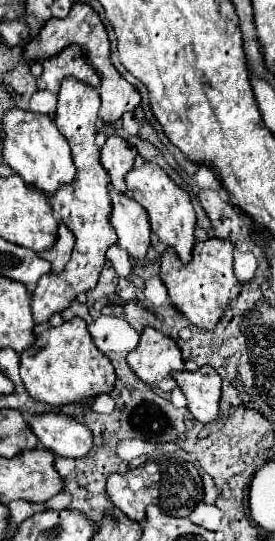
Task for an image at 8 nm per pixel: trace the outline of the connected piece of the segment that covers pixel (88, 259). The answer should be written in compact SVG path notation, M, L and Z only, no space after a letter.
M66 77L62 81L62 87L58 91L58 107L54 123L58 131L68 139L72 149L72 159L76 165L76 177L70 185L62 185L58 193L52 197L52 207L56 215L66 223L66 227L74 233L76 245L72 251L72 259L64 267L64 271L58 275L58 279L40 279L34 293L32 293L32 315L34 323L42 325L50 321L54 313L62 313L78 293L86 293L98 283L100 271L104 267L104 253L110 245L114 245L116 233L110 225L110 197L108 197L108 173L100 163L100 149L96 147L96 119L100 109L100 95L98 89L74 79Z

